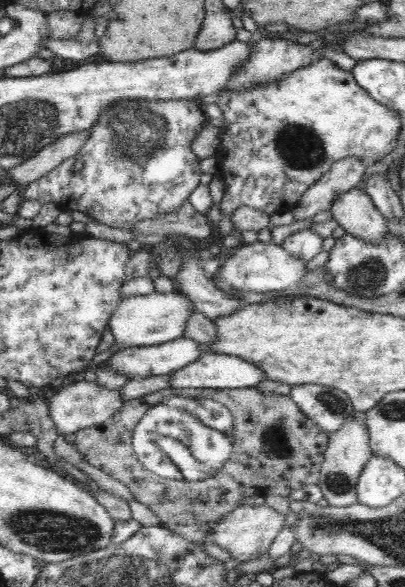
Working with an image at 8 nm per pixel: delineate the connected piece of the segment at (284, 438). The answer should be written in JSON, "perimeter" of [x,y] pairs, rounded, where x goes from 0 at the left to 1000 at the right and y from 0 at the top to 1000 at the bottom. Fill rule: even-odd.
{"perimeter":[[[630,659],[593,663],[417,661],[309,685],[309,690],[294,695],[262,719],[195,733],[183,755],[190,768],[207,777],[217,789],[252,799],[279,816],[299,819],[338,853],[358,857],[393,881],[395,894],[410,903],[420,903],[427,910],[447,913],[477,927],[501,928],[514,915],[511,894],[533,893],[548,879],[575,871],[593,860],[595,848],[620,847],[622,842],[644,843],[652,848],[662,843],[689,843],[711,852],[711,843],[719,843],[723,836],[733,836],[753,826],[768,826],[768,823],[785,823],[812,746],[812,738],[790,731],[768,712],[743,704],[738,692],[719,681],[716,675],[654,671]],[[442,675],[541,683],[568,698],[578,710],[570,775],[551,796],[536,801],[528,811],[511,816],[467,819],[398,813],[353,794],[331,770],[326,738],[363,698],[398,688],[412,678]]]}

